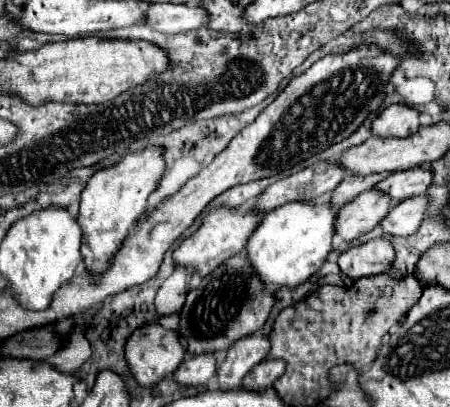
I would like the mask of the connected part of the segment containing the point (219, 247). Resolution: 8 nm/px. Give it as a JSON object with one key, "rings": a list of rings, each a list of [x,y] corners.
{"rings":[[[219,207],[219,209],[211,211],[203,219],[203,225],[173,251],[175,267],[191,267],[199,273],[199,277],[207,277],[229,257],[243,251],[245,237],[249,237],[249,231],[253,231],[253,227],[257,227],[257,223],[259,223],[259,217],[257,217],[257,211],[253,211],[253,209],[237,213],[235,209]]]}

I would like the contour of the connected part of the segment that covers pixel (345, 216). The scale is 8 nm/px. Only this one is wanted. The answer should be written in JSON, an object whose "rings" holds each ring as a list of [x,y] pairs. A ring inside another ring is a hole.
{"rings":[[[363,191],[355,201],[339,207],[335,219],[335,233],[343,241],[355,241],[357,237],[369,233],[395,203],[379,191]]]}

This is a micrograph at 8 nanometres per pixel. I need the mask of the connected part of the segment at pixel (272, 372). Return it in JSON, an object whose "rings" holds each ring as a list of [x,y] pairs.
{"rings":[[[263,361],[255,365],[253,371],[249,371],[249,375],[245,375],[243,387],[247,391],[265,391],[279,379],[283,371],[285,371],[285,365],[281,361]]]}

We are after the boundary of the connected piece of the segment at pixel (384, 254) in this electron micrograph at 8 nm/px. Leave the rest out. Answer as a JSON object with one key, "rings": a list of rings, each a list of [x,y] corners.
{"rings":[[[373,239],[359,247],[351,247],[339,257],[339,267],[353,281],[361,277],[381,275],[391,269],[395,261],[393,245],[387,239]]]}

